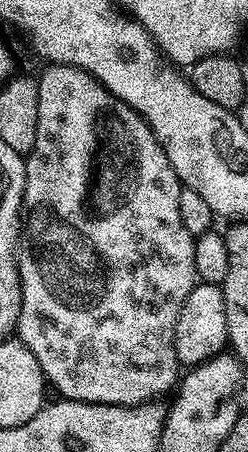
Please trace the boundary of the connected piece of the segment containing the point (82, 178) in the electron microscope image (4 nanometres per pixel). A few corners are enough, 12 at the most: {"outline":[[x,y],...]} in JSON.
{"outline":[[78,67],[37,76],[17,338],[64,399],[180,379],[183,186]]}

